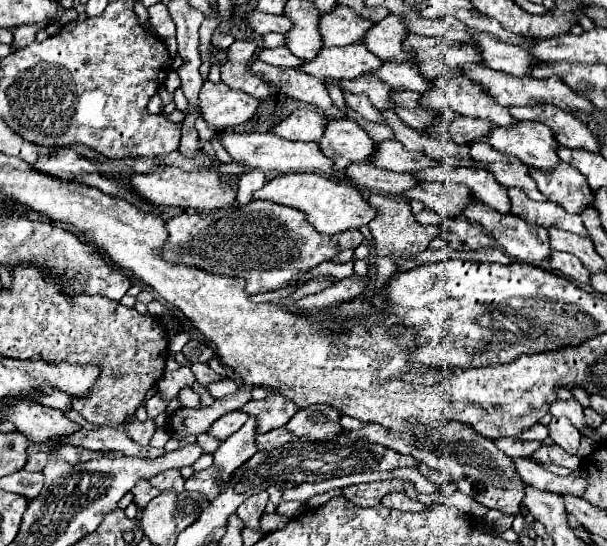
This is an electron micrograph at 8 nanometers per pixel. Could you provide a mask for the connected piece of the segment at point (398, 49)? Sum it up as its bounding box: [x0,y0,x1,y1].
[363,16,413,62]

